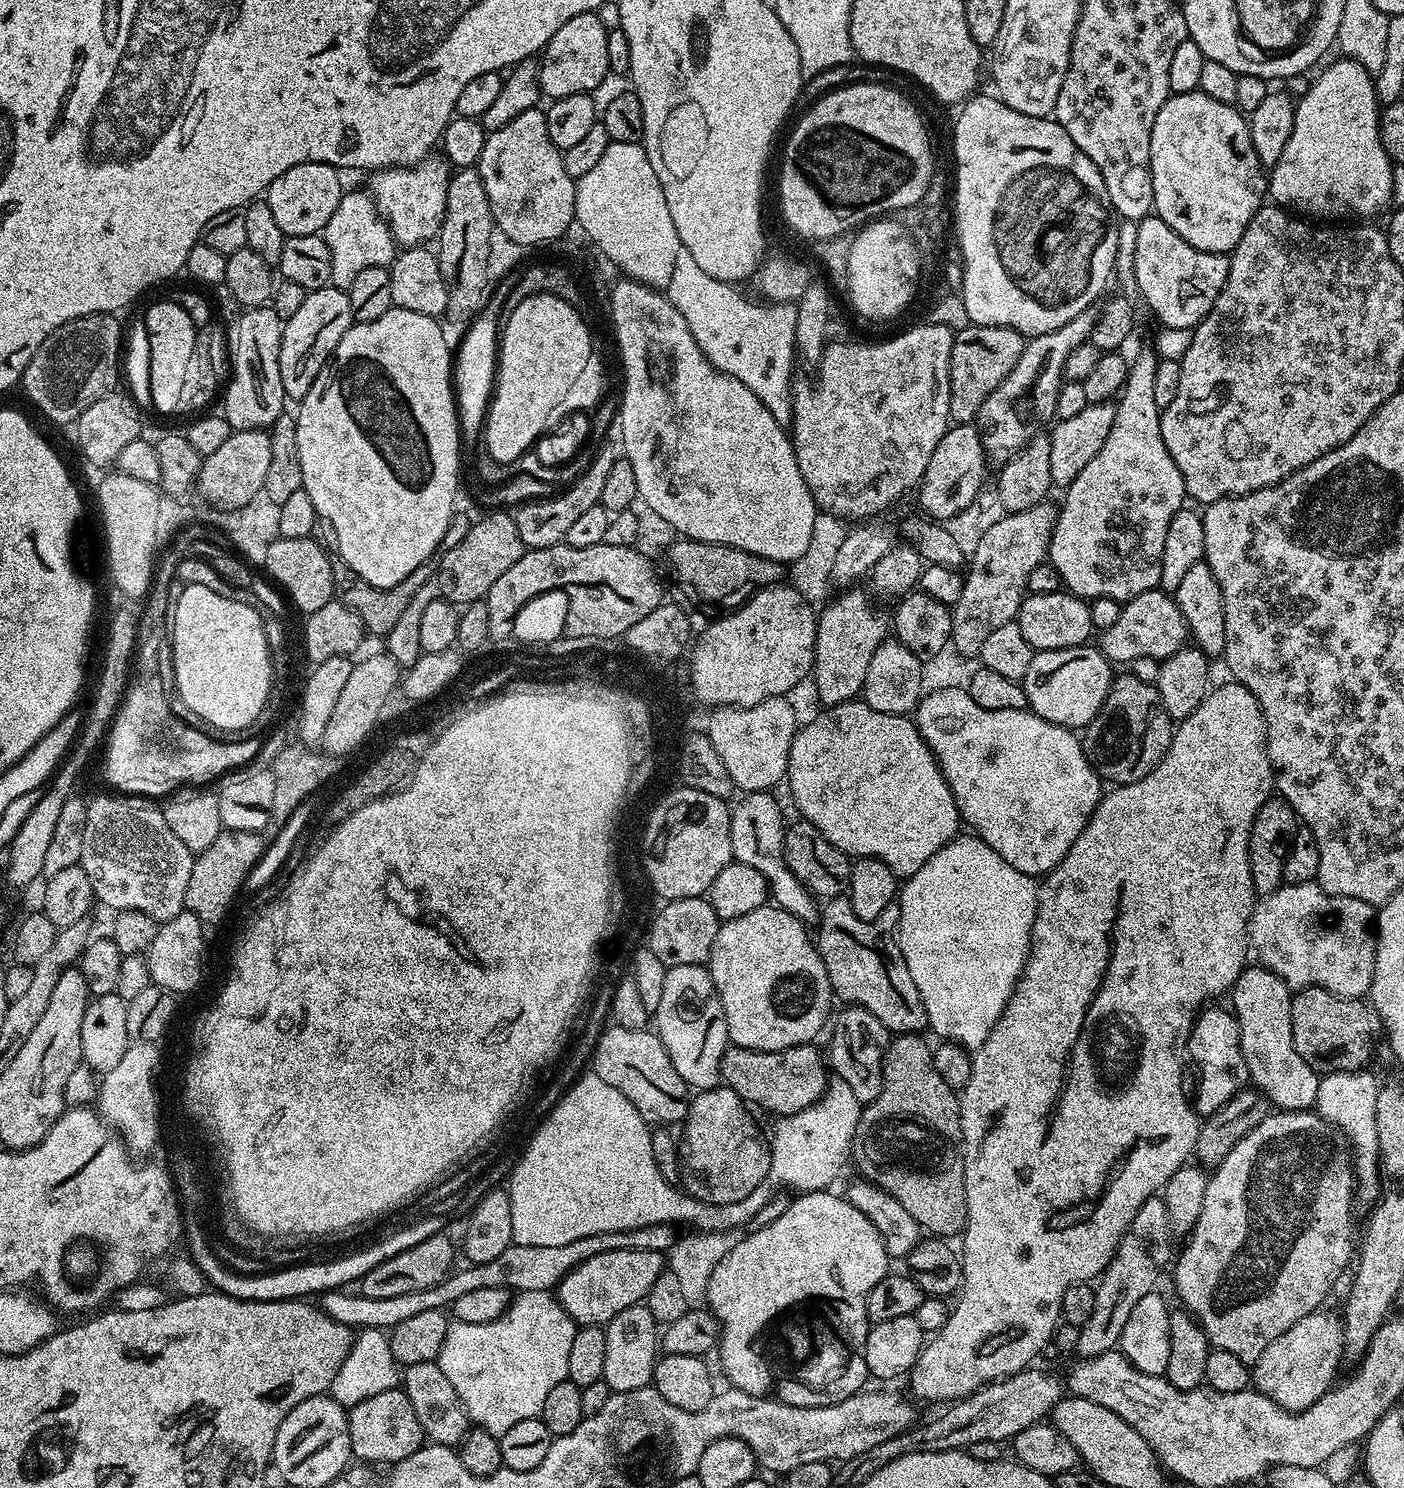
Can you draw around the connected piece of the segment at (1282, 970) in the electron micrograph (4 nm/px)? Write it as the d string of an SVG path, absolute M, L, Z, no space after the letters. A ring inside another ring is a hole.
M1313 882L1311 884L1284 884L1276 892L1263 897L1252 909L1252 921L1248 924L1248 938L1251 951L1254 953L1263 967L1269 968L1282 982L1286 982L1288 987L1293 990L1302 988L1321 988L1330 990L1330 994L1338 994L1342 998L1359 1000L1368 996L1368 991L1372 985L1374 976L1374 954L1376 953L1376 942L1374 939L1374 908L1373 905L1362 902L1358 898L1346 898L1345 896L1331 896L1321 890L1320 885Z

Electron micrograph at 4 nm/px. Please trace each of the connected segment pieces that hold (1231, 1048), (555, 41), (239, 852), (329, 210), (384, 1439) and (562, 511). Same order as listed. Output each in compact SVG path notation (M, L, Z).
M1208 1006L1197 1015L1192 1021L1192 1032L1188 1035L1188 1047L1186 1049L1187 1059L1192 1060L1192 1064L1196 1067L1196 1100L1194 1096L1194 1108L1201 1117L1207 1118L1214 1115L1216 1111L1226 1102L1230 1102L1230 1098L1234 1098L1234 1094L1238 1094L1249 1083L1248 1067L1246 1066L1246 1058L1242 1058L1242 1046L1240 1045L1240 1031L1238 1030L1238 1022L1235 1015L1227 1007L1212 1008L1216 1006Z
M583 12L562 26L542 49L538 60L540 90L549 101L561 100L570 94L595 93L595 88L610 76L606 58L609 25L599 20L596 12Z
M221 830L218 838L206 846L193 859L190 870L190 883L186 885L186 898L184 907L193 912L198 918L214 920L221 913L226 916L231 913L232 903L236 895L241 895L246 878L250 870L262 858L266 847L265 837L258 832L247 832L246 830Z
M306 162L290 166L286 174L278 174L278 178L270 182L266 199L285 236L323 233L326 222L330 222L346 191L345 185L340 185L340 176L341 173L333 164Z
M403 1387L382 1390L382 1394L374 1394L374 1398L366 1398L366 1402L358 1402L353 1408L347 1409L347 1414L350 1446L357 1461L372 1466L391 1466L417 1452L425 1443L424 1431L416 1421L414 1408Z
M604 448L588 464L588 469L573 482L572 488L565 490L561 496L549 495L543 500L531 500L529 504L521 504L515 509L518 534L522 534L525 549L549 548L563 541L566 530L570 530L571 524L584 513L590 510L590 506L599 504L602 498L606 478L610 474L614 462L618 458L618 452L612 448Z

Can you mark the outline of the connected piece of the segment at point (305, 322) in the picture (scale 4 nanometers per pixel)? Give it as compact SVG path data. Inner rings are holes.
M335 286L319 288L307 293L302 307L286 321L278 354L278 371L282 374L282 390L289 401L299 402L314 386L314 382L329 367L338 342L346 335L354 321L347 291Z

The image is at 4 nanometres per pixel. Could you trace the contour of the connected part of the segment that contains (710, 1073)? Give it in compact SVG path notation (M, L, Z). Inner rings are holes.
M704 964L674 966L668 970L662 999L654 1014L654 1031L666 1046L674 1070L682 1074L689 1089L714 1088L721 1083L720 1063L730 1041L718 990Z

